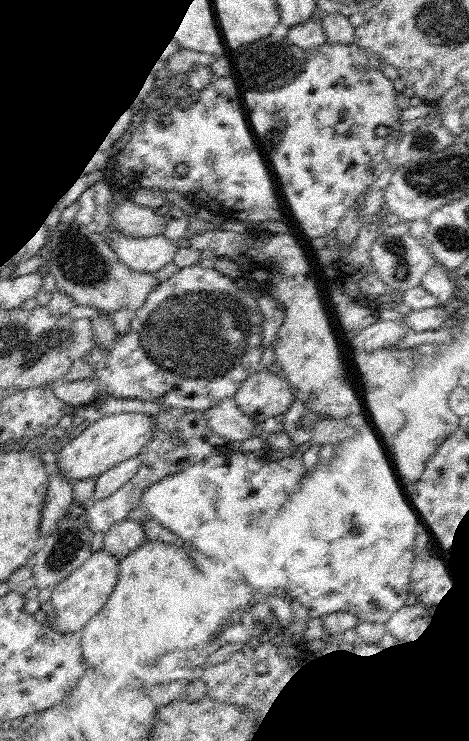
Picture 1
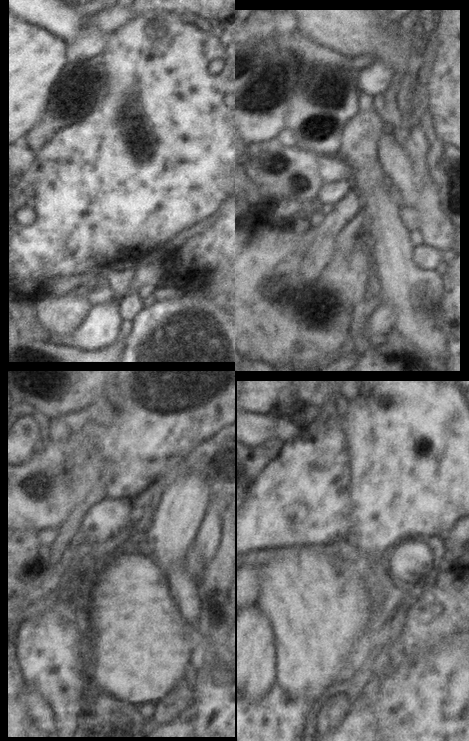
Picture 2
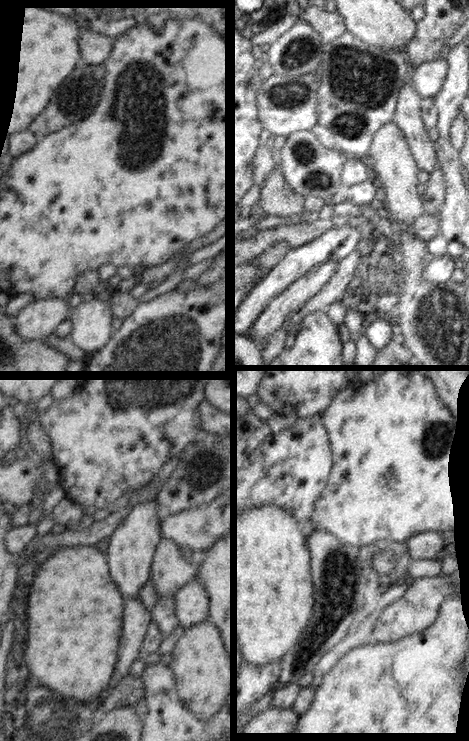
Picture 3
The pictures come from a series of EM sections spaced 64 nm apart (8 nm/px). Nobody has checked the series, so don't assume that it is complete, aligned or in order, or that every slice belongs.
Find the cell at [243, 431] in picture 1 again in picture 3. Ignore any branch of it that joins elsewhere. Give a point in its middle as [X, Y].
[215, 422]

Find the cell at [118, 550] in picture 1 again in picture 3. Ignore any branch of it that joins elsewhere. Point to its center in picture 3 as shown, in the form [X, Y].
[192, 605]

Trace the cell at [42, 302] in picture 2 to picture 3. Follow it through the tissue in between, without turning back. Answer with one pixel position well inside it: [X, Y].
[37, 321]

